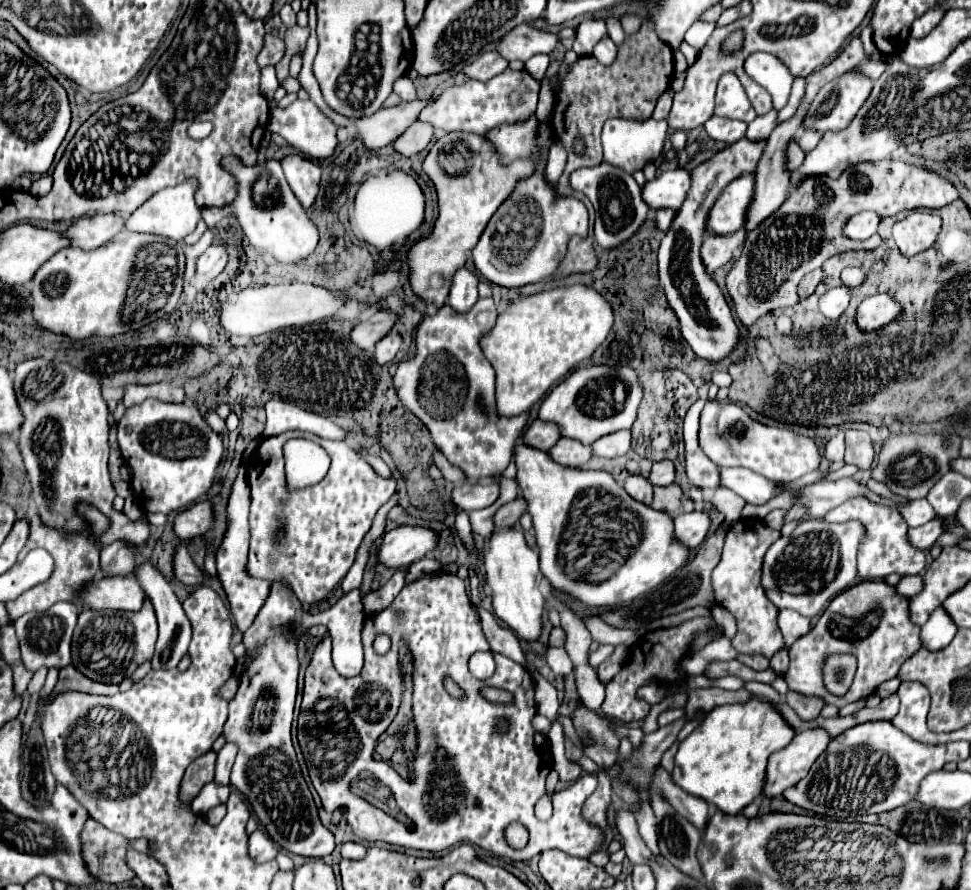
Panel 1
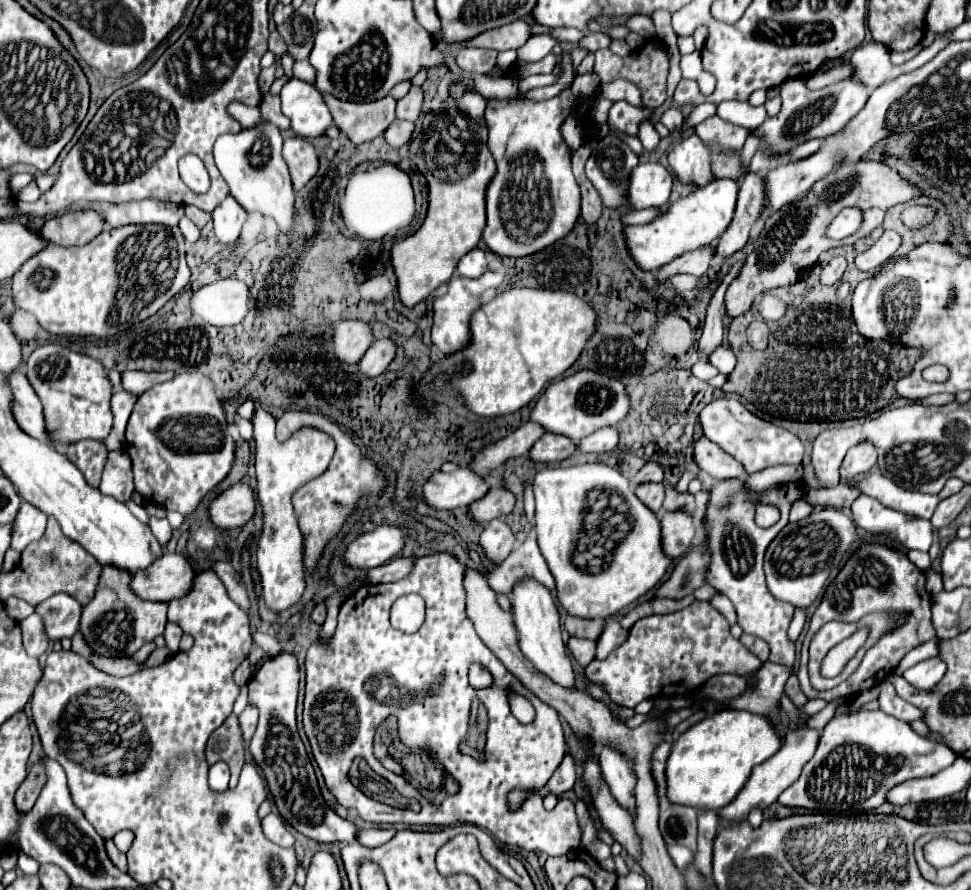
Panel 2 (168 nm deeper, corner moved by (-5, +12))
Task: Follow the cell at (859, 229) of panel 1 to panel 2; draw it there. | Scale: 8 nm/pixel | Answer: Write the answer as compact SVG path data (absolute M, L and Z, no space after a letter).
M847 207L843 209L827 227L827 237L829 239L845 239L849 235L853 235L861 225L861 211Z

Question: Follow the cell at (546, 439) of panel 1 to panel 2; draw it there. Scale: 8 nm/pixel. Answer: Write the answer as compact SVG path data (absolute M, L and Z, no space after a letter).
M531 421L525 423L523 427L519 427L517 431L509 433L507 437L499 439L497 443L487 445L485 449L481 449L469 463L469 467L483 479L489 477L491 471L503 467L509 459L515 459L519 455L529 453L529 449L533 447L533 441L537 441L545 431L541 429L541 425L533 425Z

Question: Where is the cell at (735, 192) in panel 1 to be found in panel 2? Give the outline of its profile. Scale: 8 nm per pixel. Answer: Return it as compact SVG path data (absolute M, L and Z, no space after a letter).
M717 179L709 183L703 189L697 189L695 193L681 197L669 205L667 211L663 211L657 219L645 225L633 225L625 227L625 247L631 255L631 259L637 263L641 271L657 273L663 265L673 261L675 257L681 257L687 251L697 251L701 247L709 247L715 239L719 239L725 229L729 227L735 211L737 201L737 187L739 183L735 179Z

